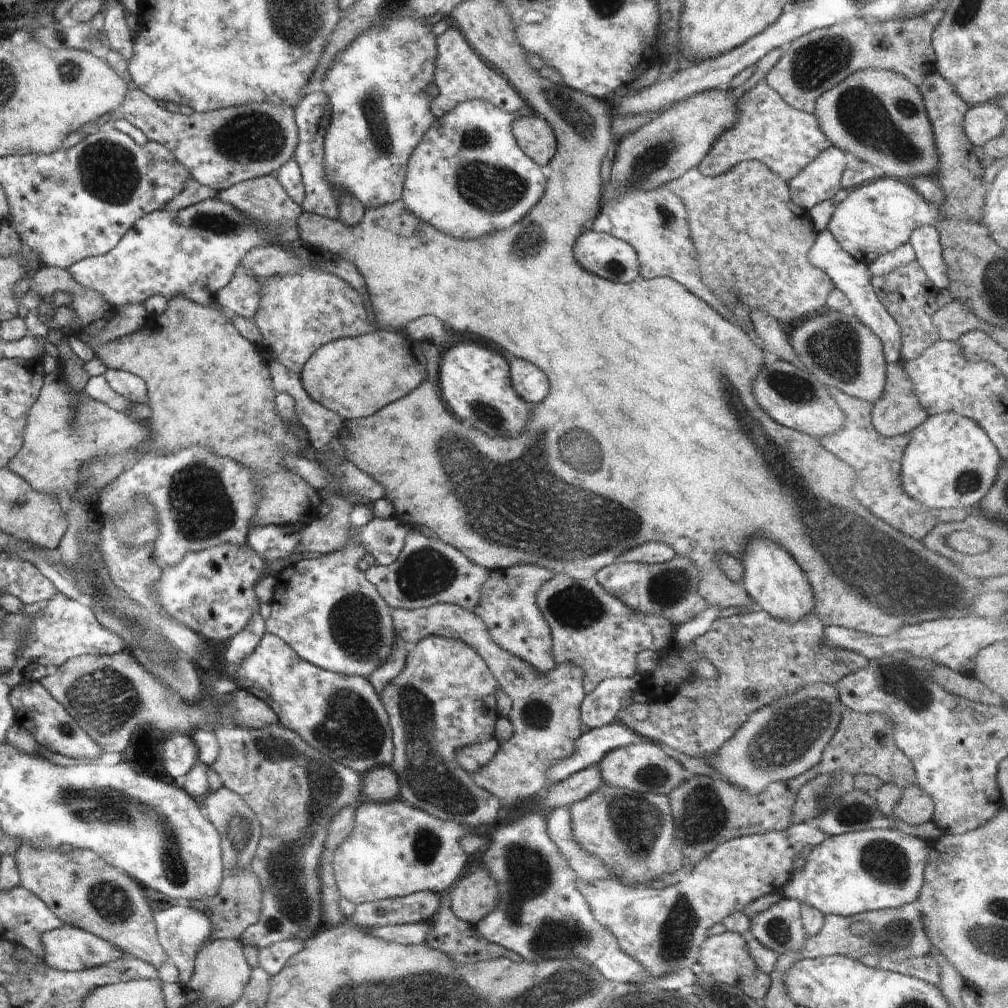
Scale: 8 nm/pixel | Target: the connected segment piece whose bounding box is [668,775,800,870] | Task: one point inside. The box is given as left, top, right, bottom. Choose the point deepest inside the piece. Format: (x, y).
(707, 811)

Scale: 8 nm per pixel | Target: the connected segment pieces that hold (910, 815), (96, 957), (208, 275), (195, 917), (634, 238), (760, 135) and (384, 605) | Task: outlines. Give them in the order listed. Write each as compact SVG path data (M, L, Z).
M918 784L902 789L900 799L893 808L893 816L912 827L932 821L933 812L932 799Z
M64 924L60 928L43 932L40 935L43 948L43 962L57 971L83 971L106 965L115 959L127 958L130 954L90 931Z
M212 197L177 211L164 209L146 213L134 221L110 253L80 259L70 266L69 273L83 287L100 293L113 307L142 305L154 294L160 294L168 301L184 297L197 305L210 306L216 302L216 293L232 280L240 261L252 249L266 247L272 238L272 229L257 225L252 217L243 216L241 210L229 202Z
M172 903L166 910L154 909L151 913L157 938L168 953L171 963L178 969L179 982L185 985L193 975L196 955L211 936L211 920L203 912L188 906L187 903Z
M666 187L653 191L625 191L622 195L612 191L610 196L605 196L602 211L607 212L610 218L609 233L634 249L642 279L653 279L654 276L673 278L726 320L738 325L727 304L701 281L699 258L689 229L688 211L678 194Z
M764 81L743 94L737 102L736 120L712 143L708 154L697 166L705 177L719 177L742 161L763 162L787 185L820 153L833 146L813 114L790 106Z
M349 543L342 550L327 553L320 558L300 560L280 570L274 576L276 585L269 600L271 615L265 621L265 632L281 638L300 658L318 668L368 679L372 671L392 656L397 634L388 603L364 572L356 567L356 562L362 560L365 553L361 544Z

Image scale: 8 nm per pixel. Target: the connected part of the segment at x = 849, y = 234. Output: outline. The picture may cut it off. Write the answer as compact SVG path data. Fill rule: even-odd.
M881 177L860 185L838 203L826 229L844 252L868 266L879 256L908 243L917 228L926 225L934 227L939 218L937 208L925 201L908 182Z

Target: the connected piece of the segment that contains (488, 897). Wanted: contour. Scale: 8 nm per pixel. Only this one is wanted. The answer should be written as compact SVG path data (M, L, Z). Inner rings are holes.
M474 866L464 878L458 881L448 891L450 893L450 906L454 914L464 920L464 922L476 925L487 917L499 901L499 890L497 889L496 879L489 873L485 866Z

